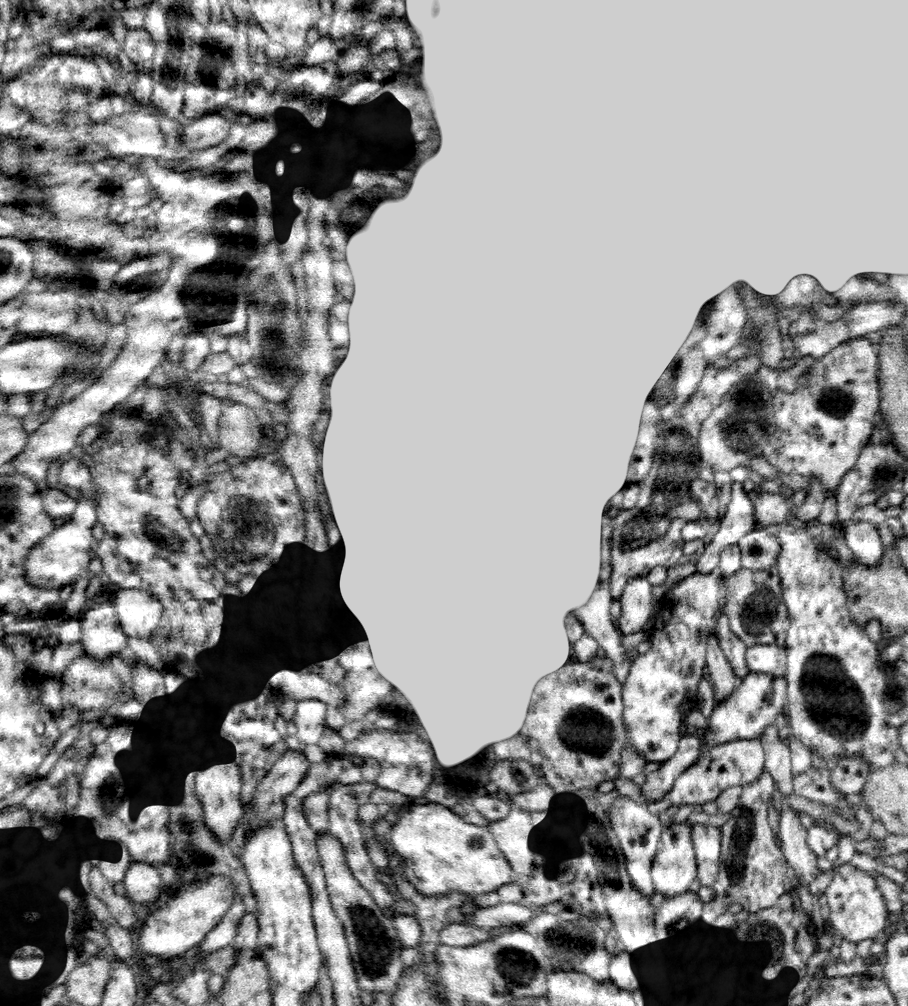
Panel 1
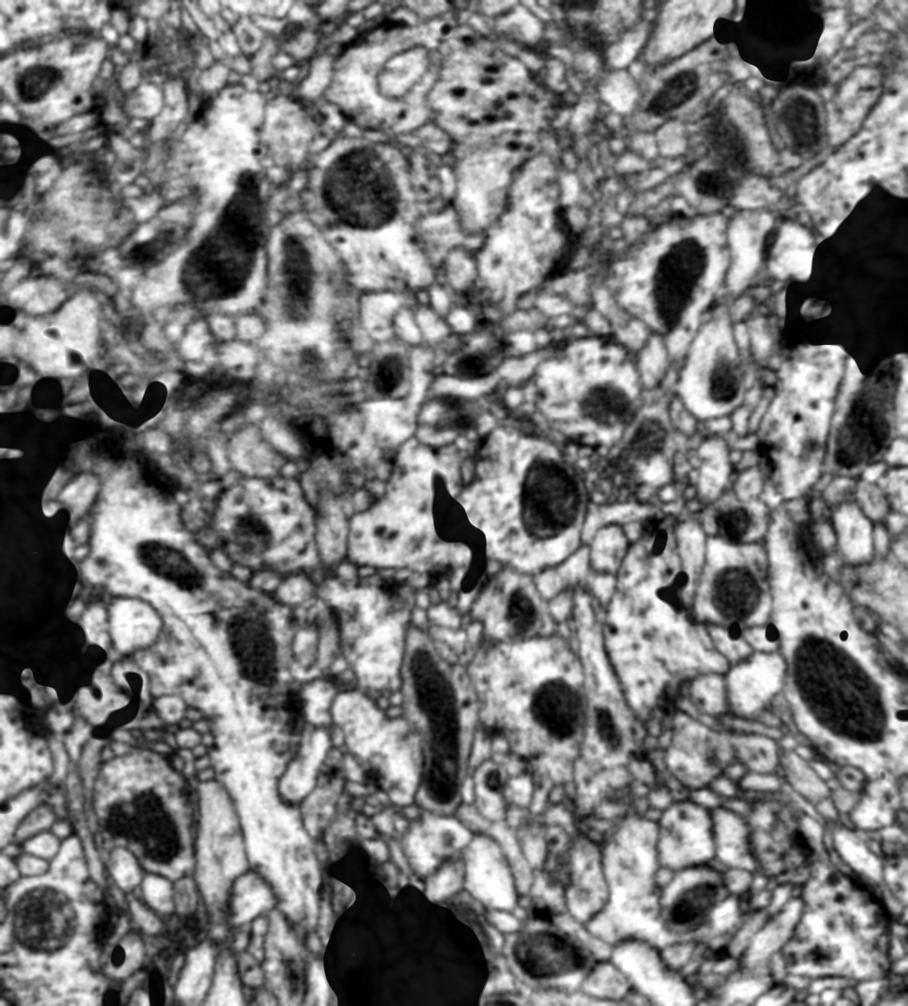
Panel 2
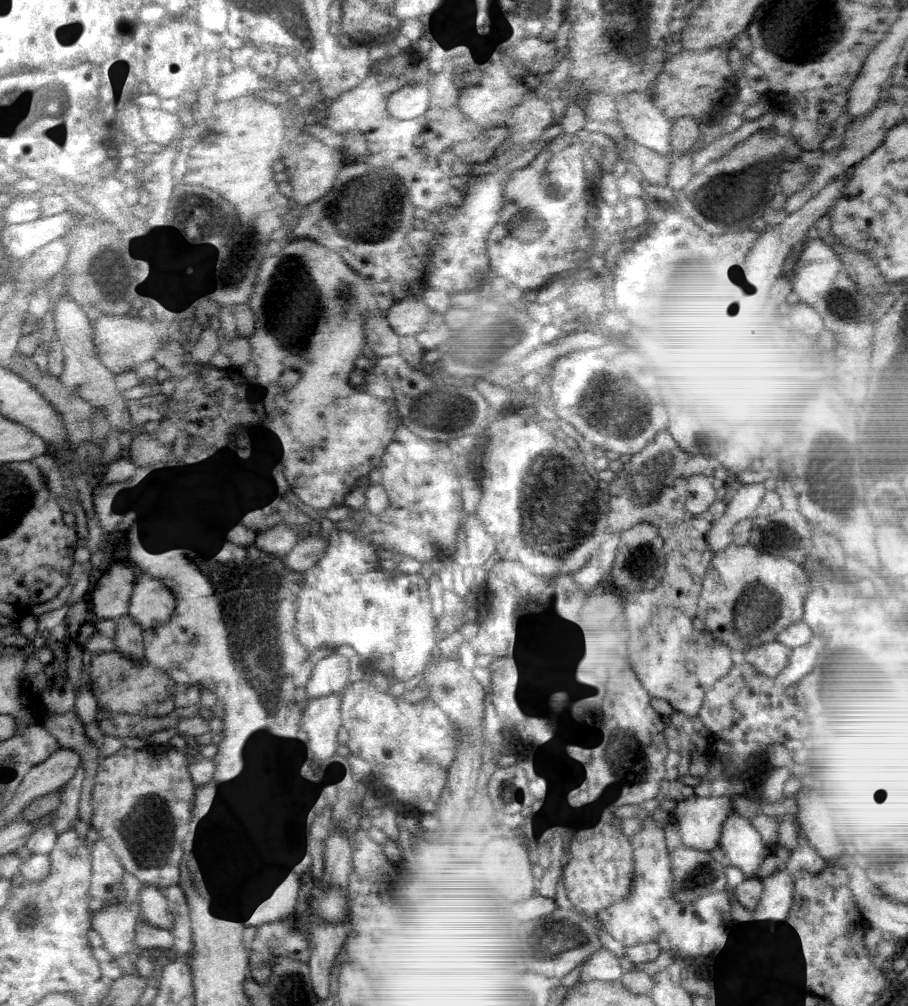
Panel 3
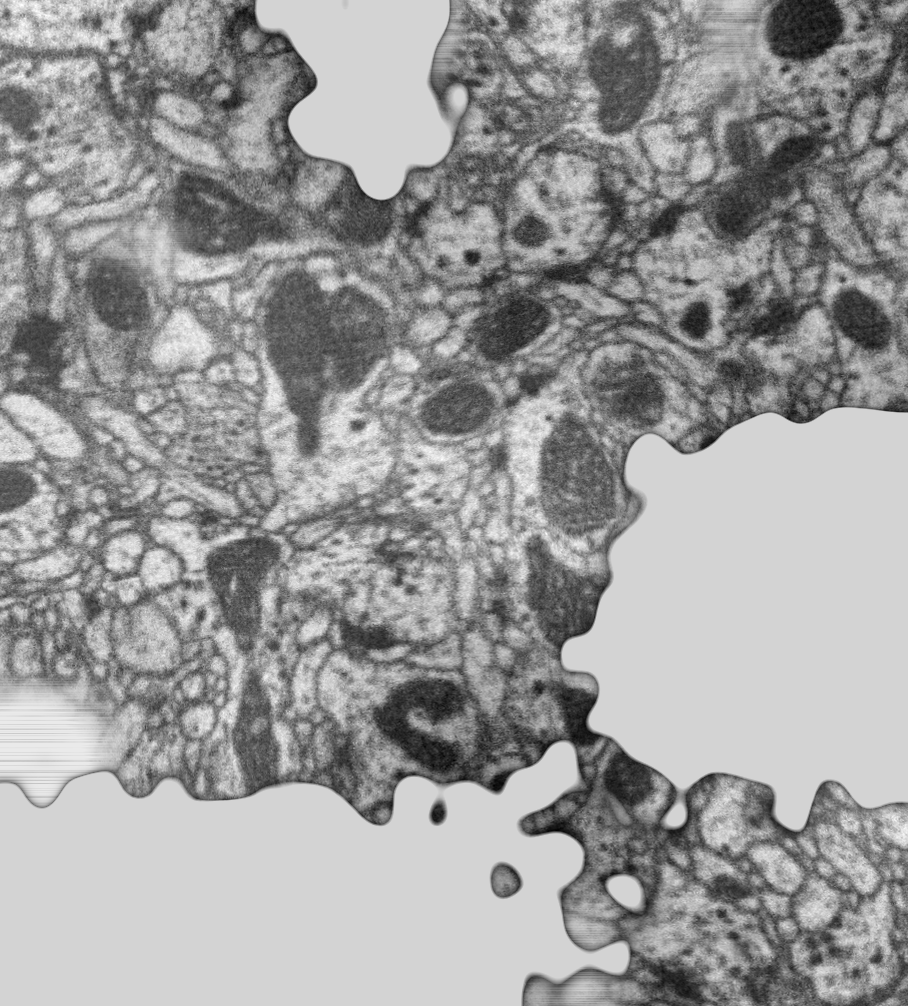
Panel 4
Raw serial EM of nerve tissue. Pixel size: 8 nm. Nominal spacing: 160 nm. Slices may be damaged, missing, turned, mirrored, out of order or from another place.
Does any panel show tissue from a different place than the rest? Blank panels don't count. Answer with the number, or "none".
none

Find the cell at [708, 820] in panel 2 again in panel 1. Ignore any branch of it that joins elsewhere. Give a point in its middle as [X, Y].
[675, 866]

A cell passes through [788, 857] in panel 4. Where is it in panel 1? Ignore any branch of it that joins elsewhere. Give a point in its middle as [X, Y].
[707, 841]

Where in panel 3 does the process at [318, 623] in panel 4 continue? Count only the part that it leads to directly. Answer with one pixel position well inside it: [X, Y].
[330, 676]

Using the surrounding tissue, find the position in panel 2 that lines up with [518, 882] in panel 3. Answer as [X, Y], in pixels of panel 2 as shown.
[508, 893]

